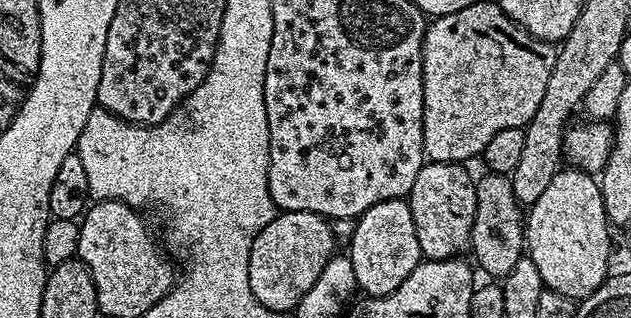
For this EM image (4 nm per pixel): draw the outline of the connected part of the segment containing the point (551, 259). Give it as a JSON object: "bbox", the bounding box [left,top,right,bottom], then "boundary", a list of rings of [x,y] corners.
{"bbox":[525,169,611,301],"boundary":[[[560,169],[525,215],[525,255],[537,265],[544,288],[576,301],[589,298],[609,274],[611,231],[600,180],[588,171]]]}

